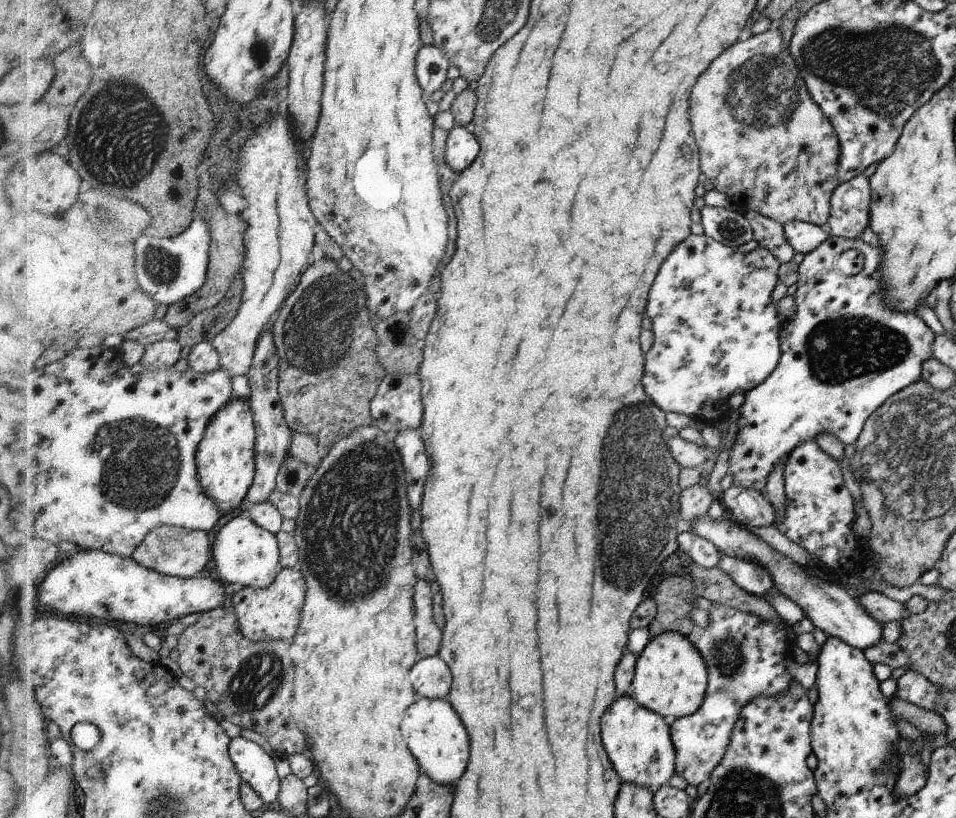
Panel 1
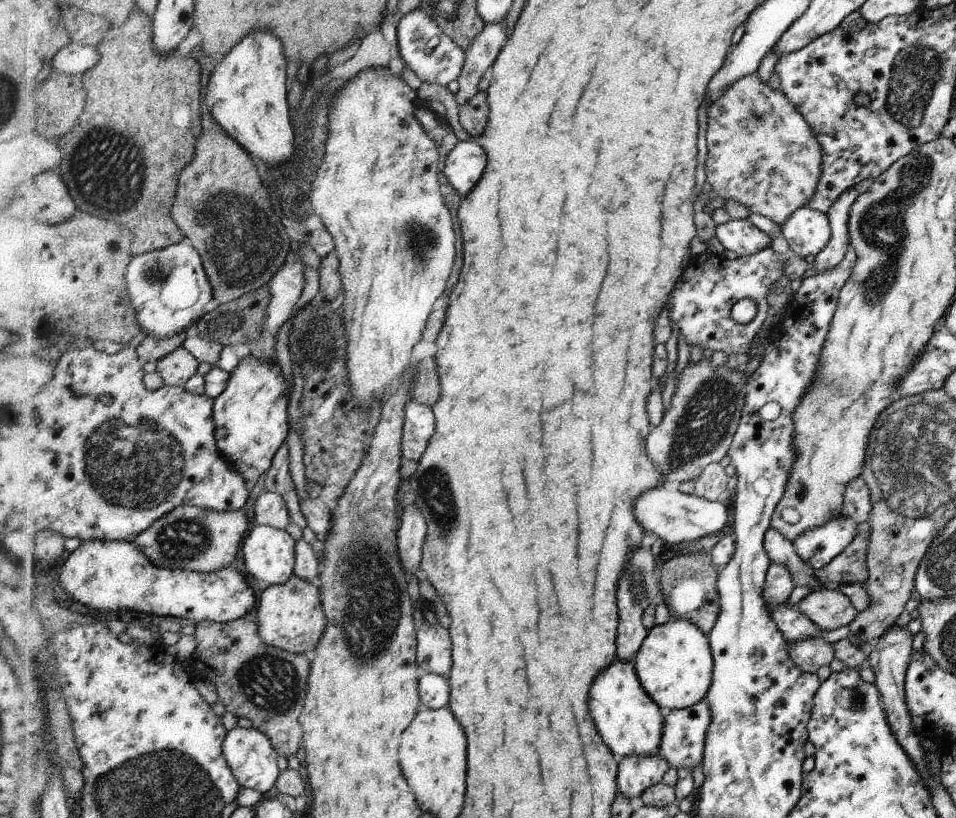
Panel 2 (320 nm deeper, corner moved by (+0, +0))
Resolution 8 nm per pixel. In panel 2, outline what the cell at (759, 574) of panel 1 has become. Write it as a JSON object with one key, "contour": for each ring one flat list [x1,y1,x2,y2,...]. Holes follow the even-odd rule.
{"contour":[[788,602,773,607,770,609,770,614,788,643,816,637,833,643,834,641,848,638,850,635,847,626,835,631,823,631,815,622,811,622,798,606,789,605]]}

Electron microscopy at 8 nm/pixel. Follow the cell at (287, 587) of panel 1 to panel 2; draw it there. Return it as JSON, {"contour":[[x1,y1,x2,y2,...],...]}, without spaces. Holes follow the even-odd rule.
{"contour":[[296,574,281,585,269,585,261,596,258,622,262,638,270,646,301,655,317,648,325,634,326,619,320,604,318,587]]}

